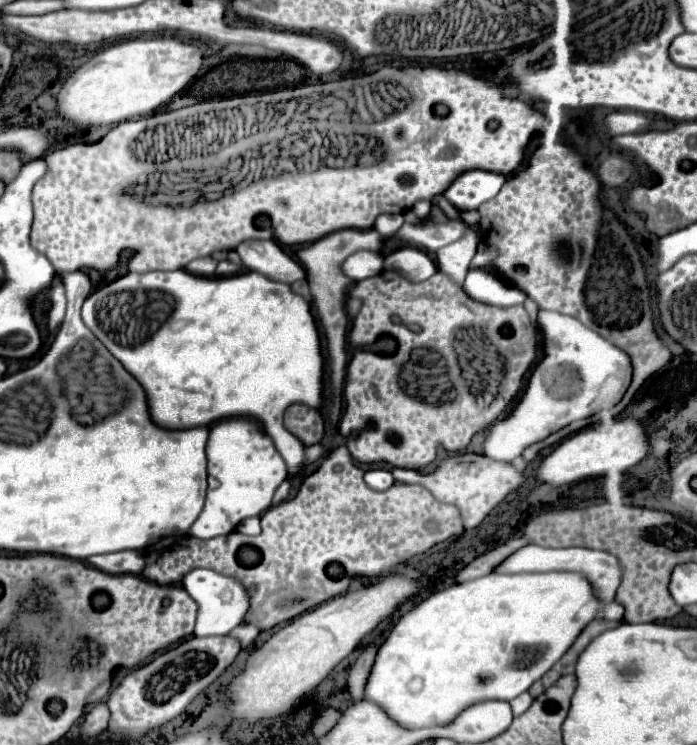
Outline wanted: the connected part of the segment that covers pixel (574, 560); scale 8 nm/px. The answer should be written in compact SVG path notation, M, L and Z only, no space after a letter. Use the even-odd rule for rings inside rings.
M524 546L518 552L514 552L510 558L506 558L506 562L502 562L502 566L496 568L496 572L500 574L518 574L518 572L580 572L584 574L600 600L610 602L614 600L614 594L620 586L620 578L622 578L622 566L618 562L618 558L614 558L608 552L600 552L600 550L588 550L588 548L544 548L544 546Z

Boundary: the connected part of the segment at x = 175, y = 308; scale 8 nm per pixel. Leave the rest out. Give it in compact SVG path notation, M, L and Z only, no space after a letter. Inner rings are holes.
M174 270L174 272L146 272L146 274L136 274L136 272L128 272L126 276L110 282L108 286L96 290L94 294L90 294L82 306L82 320L84 324L92 330L94 336L98 336L98 340L110 350L110 354L114 358L118 358L122 362L122 366L134 374L134 378L144 386L146 394L148 394L148 406L150 406L150 414L152 420L162 426L162 428L172 428L172 430L182 430L182 428L194 428L194 426L210 426L216 420L224 420L224 418L232 418L232 416L246 416L246 418L254 418L258 422L262 422L266 426L266 432L272 436L276 448L280 450L282 458L286 460L288 466L288 478L296 478L300 476L300 472L304 470L306 464L306 454L304 454L304 444L294 438L294 434L290 434L284 428L284 410L296 402L304 402L306 406L312 406L314 410L324 408L324 358L322 358L322 350L320 350L320 334L318 334L318 326L314 322L314 316L310 312L310 304L294 294L290 290L288 284L280 284L280 282L272 282L270 278L264 278L262 274L256 272L246 272L246 274L238 274L238 276L224 276L224 278L200 278L200 276L192 276L186 270ZM180 310L184 310L186 314L186 322L172 322L172 318L176 318L176 314L180 314Z

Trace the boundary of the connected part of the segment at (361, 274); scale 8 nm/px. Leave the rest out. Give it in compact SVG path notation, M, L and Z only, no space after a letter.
M362 250L362 252L356 252L352 254L350 258L344 260L342 264L342 272L354 280L354 282L360 282L364 278L370 278L370 276L376 276L382 272L382 262L384 258L378 254L378 252L368 252L368 250Z

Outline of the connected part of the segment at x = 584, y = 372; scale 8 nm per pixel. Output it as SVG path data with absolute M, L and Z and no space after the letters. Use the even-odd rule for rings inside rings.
M538 310L536 324L544 334L544 358L534 368L528 386L510 416L494 422L486 430L484 454L498 462L512 462L522 456L528 446L562 430L570 422L590 418L604 408L616 406L632 382L632 360L628 354L606 338L600 338L600 334L584 326L578 318ZM564 374L570 374L572 378L576 374L576 384L562 384Z

